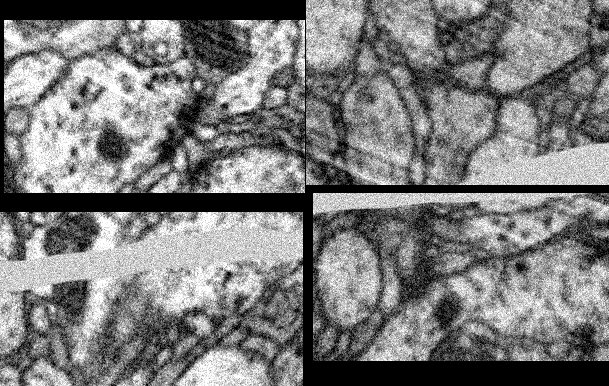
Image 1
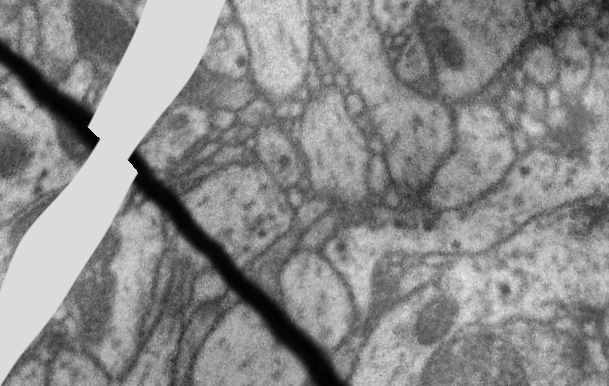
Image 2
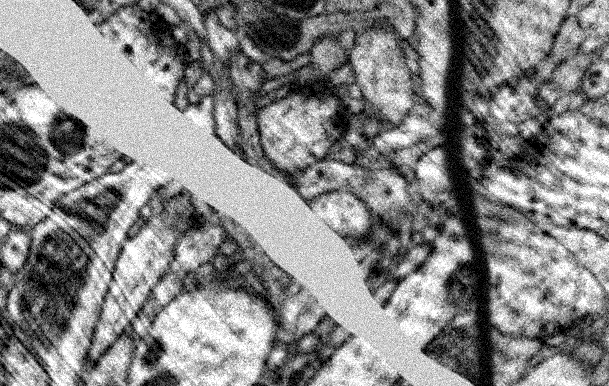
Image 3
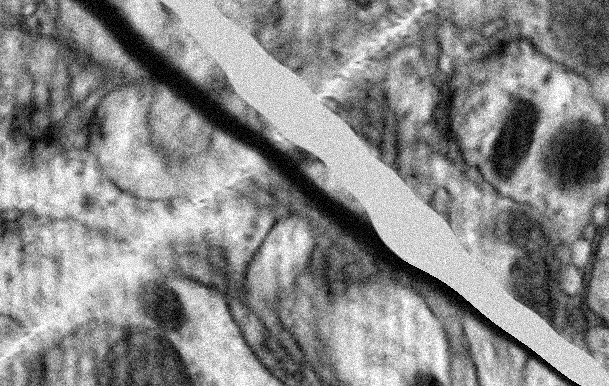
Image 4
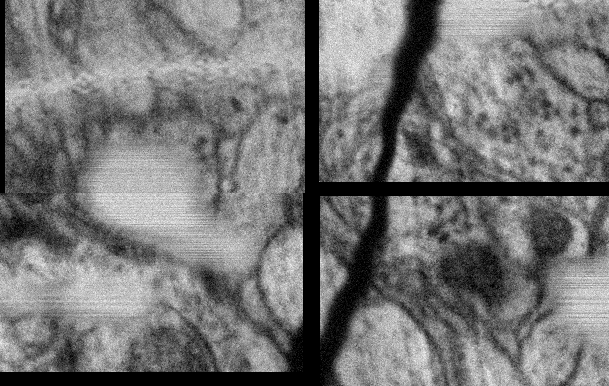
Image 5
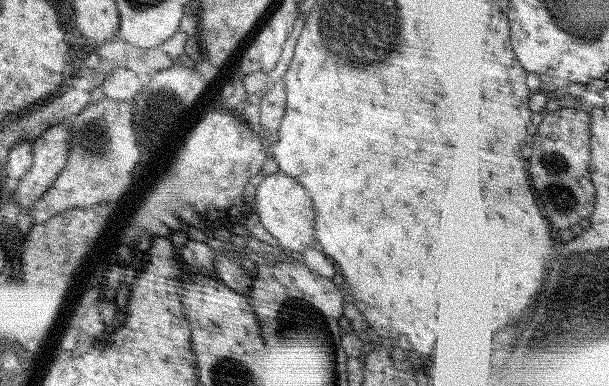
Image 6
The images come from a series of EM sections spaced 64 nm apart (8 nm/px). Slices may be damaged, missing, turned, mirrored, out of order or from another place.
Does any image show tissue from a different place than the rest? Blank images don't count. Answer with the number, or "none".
6

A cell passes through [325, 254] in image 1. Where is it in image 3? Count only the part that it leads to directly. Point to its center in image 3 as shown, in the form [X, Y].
[341, 213]

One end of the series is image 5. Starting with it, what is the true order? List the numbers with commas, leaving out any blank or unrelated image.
5, 1, 2, 4, 3

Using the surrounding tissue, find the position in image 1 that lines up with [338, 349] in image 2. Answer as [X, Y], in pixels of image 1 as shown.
[365, 313]

